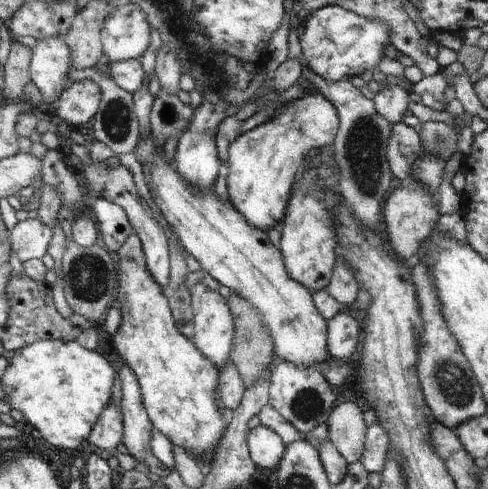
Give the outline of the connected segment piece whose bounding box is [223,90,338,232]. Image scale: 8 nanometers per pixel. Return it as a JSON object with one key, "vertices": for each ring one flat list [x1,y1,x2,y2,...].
{"vertices":[[314,90,304,91,299,97,284,103,280,106,277,114,273,114,270,118,269,122,255,126,252,130,237,136,229,144,227,156,223,159,224,164,227,164,224,176,229,202,251,226,255,226,263,232,273,228,283,218,291,188,306,159,317,150,329,148,338,130,338,117,335,108]]}

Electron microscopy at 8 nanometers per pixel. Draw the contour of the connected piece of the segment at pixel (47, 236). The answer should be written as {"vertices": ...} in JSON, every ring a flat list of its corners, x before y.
{"vertices":[[32,216,18,222,11,229,11,245,20,261,25,264,32,259,41,259,47,254,53,230]]}

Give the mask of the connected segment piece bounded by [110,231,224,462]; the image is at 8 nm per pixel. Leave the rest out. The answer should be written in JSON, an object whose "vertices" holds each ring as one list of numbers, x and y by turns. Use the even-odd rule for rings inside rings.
{"vertices":[[134,231,131,238,118,248,115,257,119,267,118,299,121,304,122,322,118,331,110,338,113,347,135,372,142,387,147,413,150,415,151,422,154,423,154,429,165,434,175,446,181,446,190,456,201,458,203,462,210,462,222,439,221,432,224,432,223,416,215,404,218,370,187,336,183,336,177,330,173,314,171,314,171,306,167,300,168,292,164,292,163,288,155,282,154,275,147,266,146,252,137,232]]}

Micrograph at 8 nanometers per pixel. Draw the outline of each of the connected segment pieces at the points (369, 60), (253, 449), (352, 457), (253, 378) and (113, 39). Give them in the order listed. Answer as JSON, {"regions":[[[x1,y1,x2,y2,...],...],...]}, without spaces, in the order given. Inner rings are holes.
{"regions":[[[323,6,307,14,302,28,304,30,299,43,301,56,315,75,330,82,349,80,360,76,364,70,376,69,385,46,390,46,385,22,375,22,344,10,339,6]],[[261,424,247,432,246,446,251,462,261,470,275,468,286,448,269,428]],[[344,399,334,406,326,421,328,440,347,464,361,458,367,430,364,410,359,401]],[[230,292,226,304,234,322,234,339,231,344,233,349,229,361,234,364,243,386,247,389,258,382,259,374,262,374,263,370,267,368,267,364,271,362,271,356,274,354,273,344,271,343,271,336,267,332,267,326,261,322,261,316,257,314,255,306,251,306,245,298,235,294,235,292]],[[121,2,107,16,101,40,110,62,140,59,151,46,147,14,130,2]]]}

